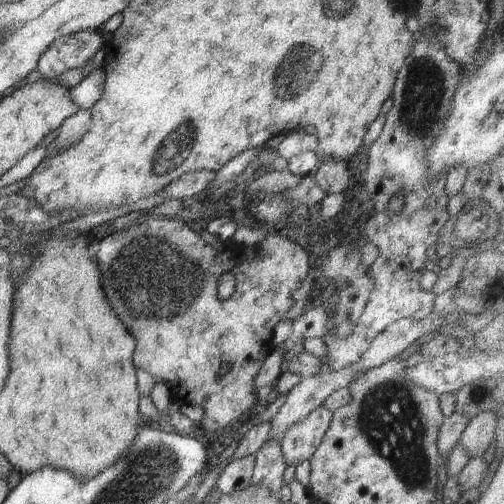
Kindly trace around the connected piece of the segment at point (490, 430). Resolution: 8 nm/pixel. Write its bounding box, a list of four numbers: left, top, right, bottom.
[460,410,498,457]

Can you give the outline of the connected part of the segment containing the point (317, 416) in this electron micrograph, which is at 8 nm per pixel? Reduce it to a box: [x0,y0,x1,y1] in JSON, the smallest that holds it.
[279,405,333,466]

